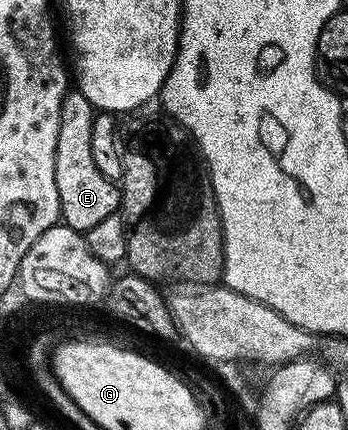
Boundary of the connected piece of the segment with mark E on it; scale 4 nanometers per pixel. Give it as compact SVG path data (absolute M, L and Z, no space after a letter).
M77 89L67 90L60 105L60 133L56 137L56 189L63 224L87 232L104 217L115 214L120 207L120 187L109 175L96 169L92 161L92 121L96 109Z

